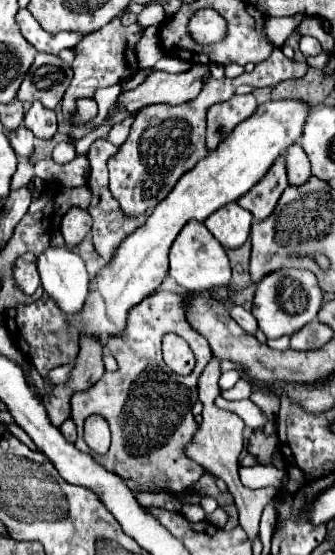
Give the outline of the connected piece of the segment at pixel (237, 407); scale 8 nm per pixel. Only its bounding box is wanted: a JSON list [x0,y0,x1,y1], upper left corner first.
[215,395,267,429]

